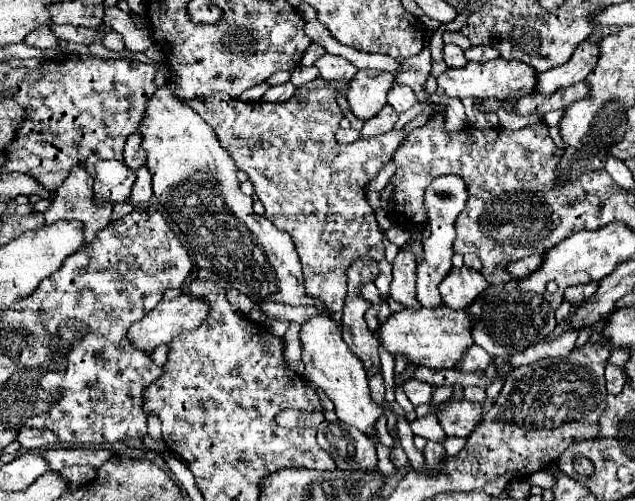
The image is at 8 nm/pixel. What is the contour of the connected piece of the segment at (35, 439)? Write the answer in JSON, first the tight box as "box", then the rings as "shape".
{"box":[18,427,59,449],"shape":[[[22,427],[18,433],[22,449],[48,449],[59,441],[57,435],[48,429]]]}

